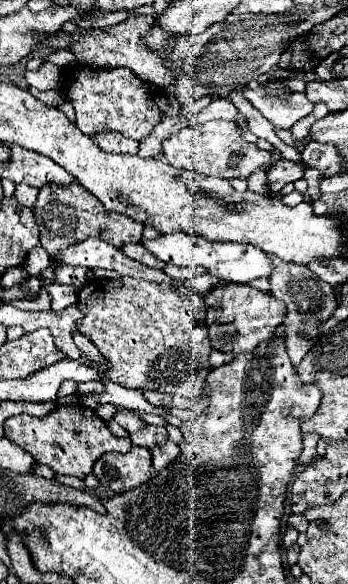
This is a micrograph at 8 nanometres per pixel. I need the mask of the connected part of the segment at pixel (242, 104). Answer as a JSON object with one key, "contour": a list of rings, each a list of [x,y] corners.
{"contour":[[[237,87],[237,89],[233,89],[231,91],[231,101],[233,101],[233,105],[247,117],[247,123],[249,123],[249,131],[255,135],[255,137],[259,137],[259,139],[265,139],[265,141],[269,141],[275,149],[279,149],[281,153],[283,153],[283,157],[285,159],[291,159],[291,161],[295,161],[295,159],[299,159],[301,157],[301,153],[299,151],[295,151],[293,147],[289,147],[289,145],[285,145],[277,135],[275,135],[275,127],[261,115],[261,111],[259,109],[255,109],[245,97],[243,97],[243,87]]]}

